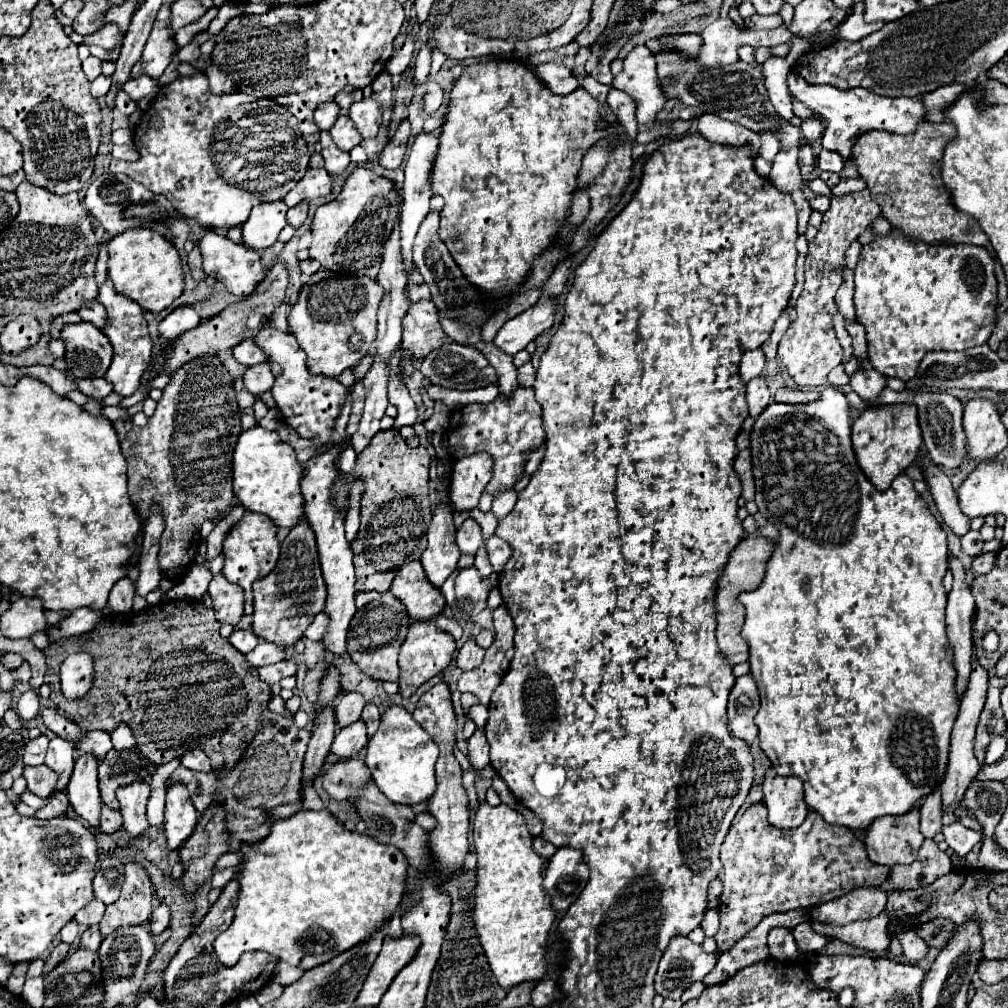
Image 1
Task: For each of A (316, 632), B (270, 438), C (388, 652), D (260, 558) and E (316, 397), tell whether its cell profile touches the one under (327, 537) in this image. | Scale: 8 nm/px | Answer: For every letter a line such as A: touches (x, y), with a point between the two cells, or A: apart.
A: touches (328, 623)
B: touches (301, 492)
C: touches (347, 631)
D: apart
E: touches (334, 424)

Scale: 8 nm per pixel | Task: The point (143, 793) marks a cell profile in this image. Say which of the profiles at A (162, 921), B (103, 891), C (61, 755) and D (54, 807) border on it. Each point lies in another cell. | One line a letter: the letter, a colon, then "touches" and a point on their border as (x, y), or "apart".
A: apart
B: apart
C: apart
D: apart

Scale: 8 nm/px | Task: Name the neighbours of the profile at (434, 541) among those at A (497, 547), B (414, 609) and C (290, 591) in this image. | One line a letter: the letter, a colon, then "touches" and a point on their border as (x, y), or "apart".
A: apart
B: touches (426, 575)
C: apart

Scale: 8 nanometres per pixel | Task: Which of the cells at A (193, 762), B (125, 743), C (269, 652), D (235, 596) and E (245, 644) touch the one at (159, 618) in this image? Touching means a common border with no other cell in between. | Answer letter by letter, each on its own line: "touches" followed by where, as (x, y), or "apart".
A: touches (203, 751)
B: touches (132, 734)
C: touches (250, 663)
D: touches (215, 616)
E: touches (235, 648)

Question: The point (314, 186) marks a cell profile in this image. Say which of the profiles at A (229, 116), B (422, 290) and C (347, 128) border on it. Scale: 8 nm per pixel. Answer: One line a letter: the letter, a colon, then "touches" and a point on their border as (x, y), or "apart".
A: touches (295, 182)
B: apart
C: apart

